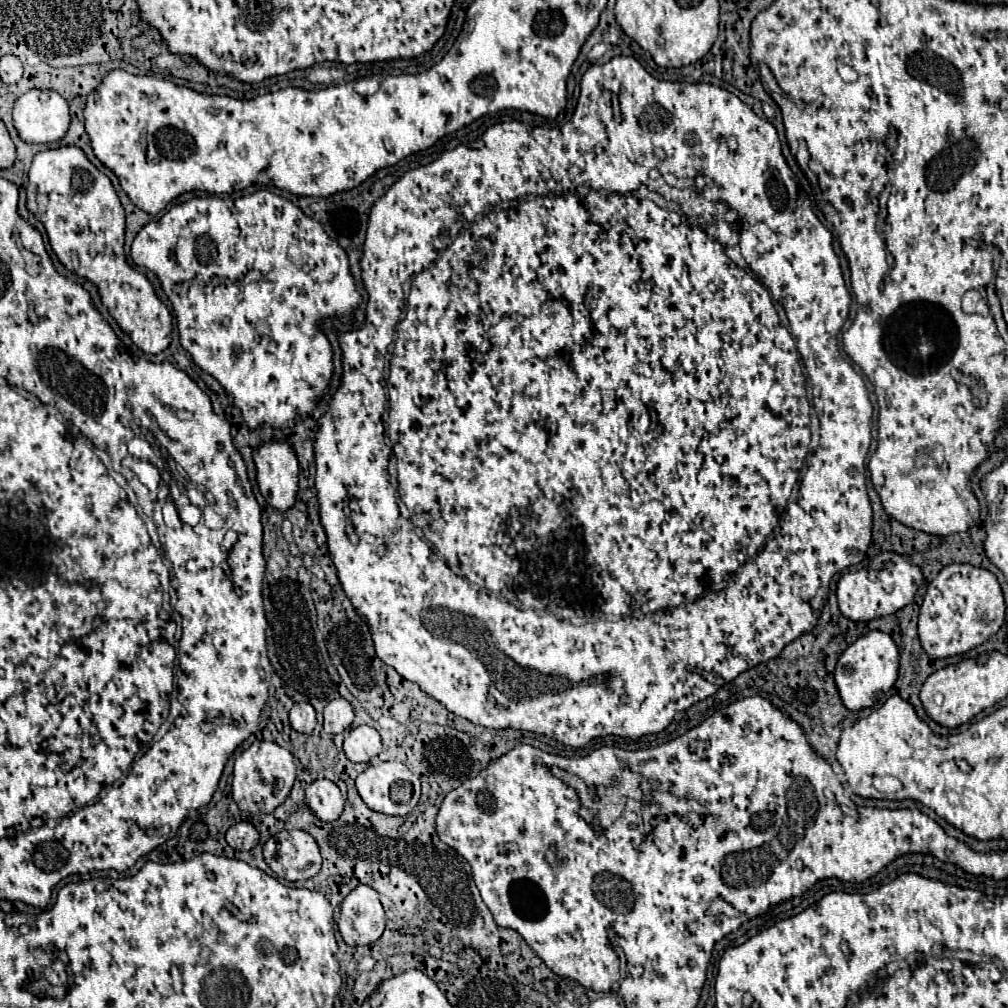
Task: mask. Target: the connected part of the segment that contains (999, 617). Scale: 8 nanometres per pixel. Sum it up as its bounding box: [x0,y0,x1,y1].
[919,563,1005,659]

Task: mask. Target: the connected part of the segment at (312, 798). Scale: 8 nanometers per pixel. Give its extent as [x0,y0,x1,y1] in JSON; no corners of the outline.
[305,779,345,821]

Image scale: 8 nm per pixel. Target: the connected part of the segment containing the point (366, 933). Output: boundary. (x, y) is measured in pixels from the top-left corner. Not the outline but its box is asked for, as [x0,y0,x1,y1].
[337,885,385,947]

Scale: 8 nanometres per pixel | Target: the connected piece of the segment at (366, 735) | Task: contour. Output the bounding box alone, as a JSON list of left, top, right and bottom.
[345,725,381,763]

